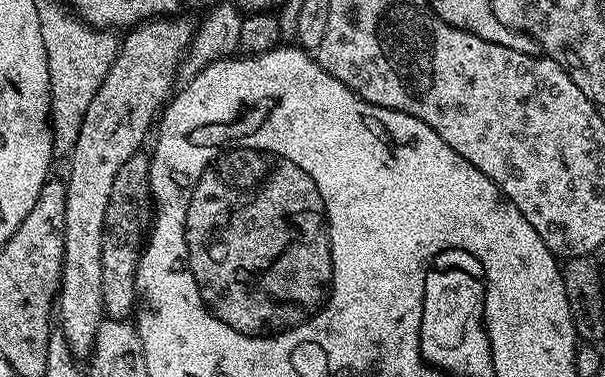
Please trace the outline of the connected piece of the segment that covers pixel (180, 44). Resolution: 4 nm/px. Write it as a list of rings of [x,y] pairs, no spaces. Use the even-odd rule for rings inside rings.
[[[157,16],[149,18],[138,26],[131,27],[128,35],[123,35],[120,51],[116,53],[114,64],[102,80],[86,116],[82,119],[82,128],[74,144],[70,161],[72,171],[66,177],[66,204],[64,205],[64,271],[60,274],[60,293],[58,295],[58,330],[63,334],[72,355],[77,360],[91,359],[96,343],[96,333],[101,322],[105,321],[104,297],[102,296],[102,252],[104,251],[104,232],[108,221],[108,211],[112,205],[114,176],[118,168],[130,160],[143,146],[144,137],[153,129],[158,112],[163,111],[173,93],[172,77],[176,69],[182,66],[194,39],[194,26],[184,16]]]

